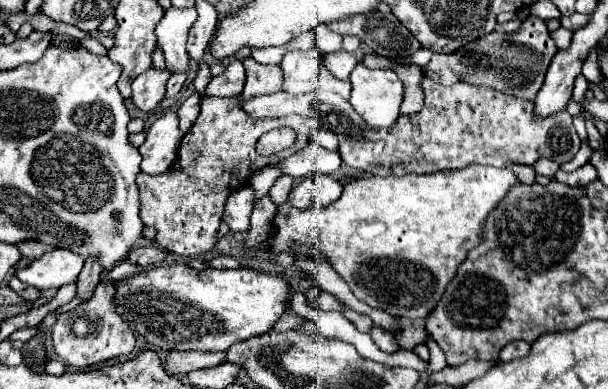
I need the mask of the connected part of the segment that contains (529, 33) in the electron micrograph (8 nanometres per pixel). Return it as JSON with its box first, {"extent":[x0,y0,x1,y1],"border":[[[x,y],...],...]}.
{"extent":[421,17,557,101],"border":[[[527,17],[521,29],[517,33],[505,35],[505,39],[501,39],[501,35],[493,31],[473,43],[467,43],[463,49],[457,49],[457,53],[451,55],[433,53],[431,61],[425,67],[421,67],[421,71],[425,77],[433,79],[435,83],[443,83],[447,87],[453,83],[471,83],[475,87],[483,85],[517,99],[533,101],[543,85],[545,73],[555,53],[557,47],[549,35],[545,21],[537,17]]]}

